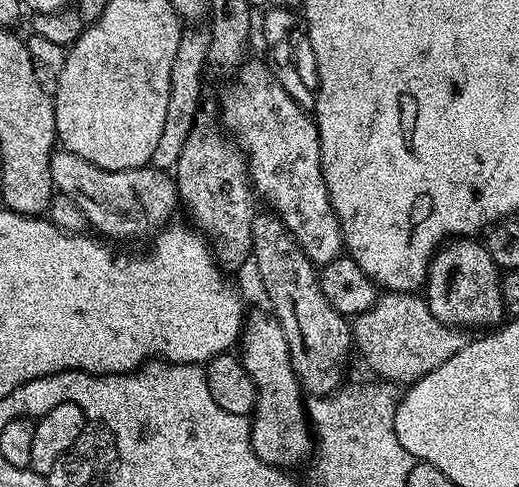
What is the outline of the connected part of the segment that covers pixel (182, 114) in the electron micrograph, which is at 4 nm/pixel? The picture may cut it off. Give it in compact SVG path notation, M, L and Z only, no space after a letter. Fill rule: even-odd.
M193 28L184 33L179 42L179 50L175 50L175 66L171 66L171 94L167 102L167 118L163 121L163 134L159 134L159 142L155 146L151 164L162 170L176 169L179 154L183 154L183 142L187 142L187 134L191 134L197 123L201 105L201 71L207 68L211 34L209 28Z

